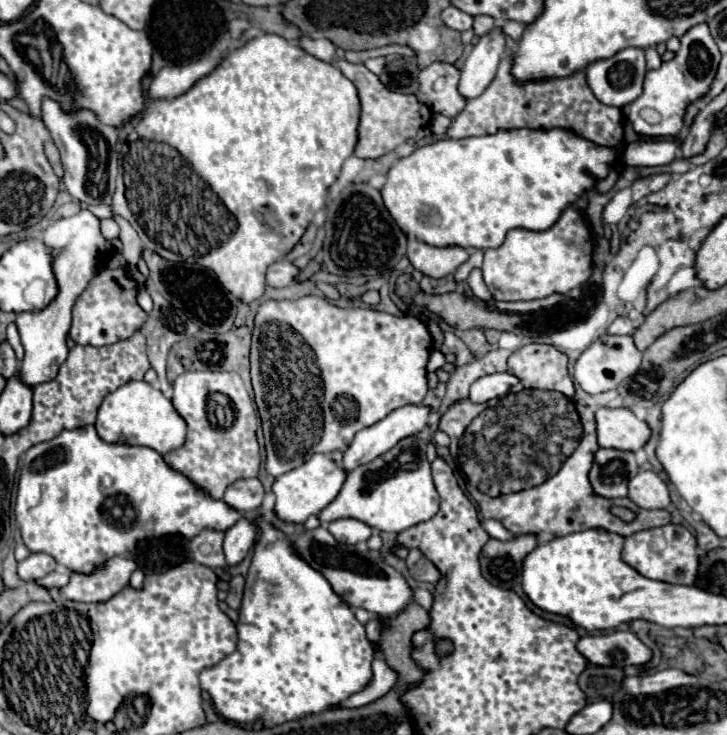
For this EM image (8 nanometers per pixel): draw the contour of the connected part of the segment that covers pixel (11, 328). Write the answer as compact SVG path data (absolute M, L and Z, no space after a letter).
M11 322L9 326L7 326L6 330L7 342L13 346L13 350L15 350L15 354L17 354L17 358L21 360L23 358L23 346L21 346L21 340L19 332L17 332L17 326Z

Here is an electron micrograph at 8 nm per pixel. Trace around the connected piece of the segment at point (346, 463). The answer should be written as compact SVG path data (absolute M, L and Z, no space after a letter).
M407 404L403 408L397 408L393 412L389 412L383 420L379 420L377 424L361 430L355 434L355 440L353 444L349 446L349 450L345 450L345 456L343 456L343 468L347 472L355 470L357 466L363 466L371 460L375 460L377 456L385 454L387 450L391 450L399 440L407 438L407 436L415 436L419 434L425 426L427 426L427 418L431 414L431 406L425 406L425 404Z

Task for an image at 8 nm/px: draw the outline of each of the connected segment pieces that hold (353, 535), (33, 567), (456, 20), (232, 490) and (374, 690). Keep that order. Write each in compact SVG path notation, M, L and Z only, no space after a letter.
M341 518L341 520L333 520L327 530L335 536L335 540L343 542L343 544L357 544L357 542L365 542L369 540L369 536L373 534L373 530L355 520L355 518Z
M43 552L29 554L23 562L19 562L17 576L21 580L25 580L25 582L29 582L29 580L41 580L43 576L51 574L55 568L57 568L57 564L55 564L55 560L49 554L43 554Z
M449 6L441 12L441 20L445 22L445 26L453 28L453 30L459 30L459 32L465 32L473 26L473 18L461 10L457 10L455 6Z
M247 478L247 480L237 480L235 484L231 484L223 500L237 510L249 512L261 506L263 496L265 496L265 490L259 478Z
M377 656L373 660L373 680L371 680L371 684L365 690L353 694L349 700L341 702L341 706L343 708L367 706L367 704L379 700L381 696L385 696L397 684L397 680L399 680L399 674L393 668L389 668L387 662L381 656Z

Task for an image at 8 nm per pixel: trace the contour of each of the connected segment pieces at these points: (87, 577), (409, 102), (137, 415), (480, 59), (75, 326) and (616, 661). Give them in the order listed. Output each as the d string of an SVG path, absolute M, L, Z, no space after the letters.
M117 556L93 574L73 574L69 584L61 588L61 594L67 600L77 602L107 602L111 596L129 586L131 572L137 568L139 564L133 558Z
M333 60L333 64L357 86L359 100L361 100L361 122L359 122L359 144L355 154L359 158L381 158L393 152L395 146L403 144L405 140L413 138L415 132L429 124L431 110L423 106L413 94L399 94L387 90L381 80L369 72L363 64L349 64L347 60Z
M145 380L129 382L111 392L99 406L95 428L99 438L109 444L149 446L159 454L167 454L179 448L187 434L187 424L179 416L179 412L175 412L171 400L167 400L159 390L151 388L151 384L147 384Z
M493 28L489 34L481 36L479 44L473 46L471 54L461 66L459 92L465 100L473 100L485 92L485 88L495 78L503 50L505 50L505 38L501 28Z
M111 254L105 256L99 272L91 278L83 294L73 304L71 314L71 328L69 336L77 344L89 344L89 346L107 346L115 344L119 340L131 338L141 326L147 322L147 312L137 304L137 284L127 274L125 268L109 268L107 260Z
M611 632L611 634L587 634L579 640L577 650L597 666L617 666L625 668L629 664L641 666L651 660L651 650L631 632Z

